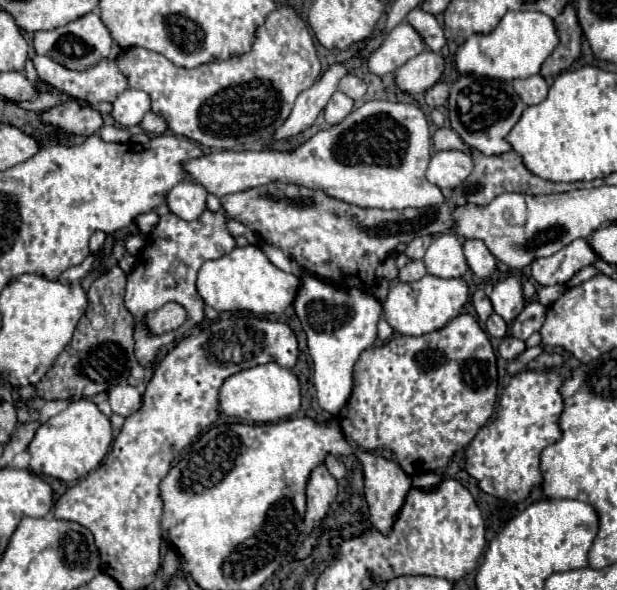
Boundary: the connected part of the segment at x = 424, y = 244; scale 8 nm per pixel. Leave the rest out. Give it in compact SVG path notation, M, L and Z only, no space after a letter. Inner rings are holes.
M427 235L427 237L417 237L417 239L413 239L413 241L407 245L405 255L407 255L409 259L423 259L423 255L425 255L425 251L427 251L429 245L431 245L431 235Z

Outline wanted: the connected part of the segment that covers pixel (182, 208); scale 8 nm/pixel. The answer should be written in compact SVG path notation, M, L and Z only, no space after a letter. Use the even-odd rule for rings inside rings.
M181 181L167 193L167 205L177 217L193 221L207 209L207 189L199 183Z

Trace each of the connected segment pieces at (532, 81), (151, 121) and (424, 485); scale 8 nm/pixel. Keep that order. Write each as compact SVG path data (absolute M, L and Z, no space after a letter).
M531 75L525 79L515 79L513 89L519 93L525 105L539 105L547 97L549 85L541 75Z
M149 111L145 115L145 119L141 121L141 129L145 133L149 133L149 135L163 135L167 131L167 123L163 121L163 117L159 117L159 115L155 115L155 113Z
M423 473L423 475L413 477L413 487L415 489L435 489L441 481L443 477L439 473Z

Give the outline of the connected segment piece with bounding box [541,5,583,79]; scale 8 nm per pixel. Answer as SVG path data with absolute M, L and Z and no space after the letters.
M567 5L555 17L555 29L559 35L559 45L555 47L555 51L547 57L547 61L541 67L541 75L547 79L563 73L581 57L583 29L577 21L577 9L573 5Z

